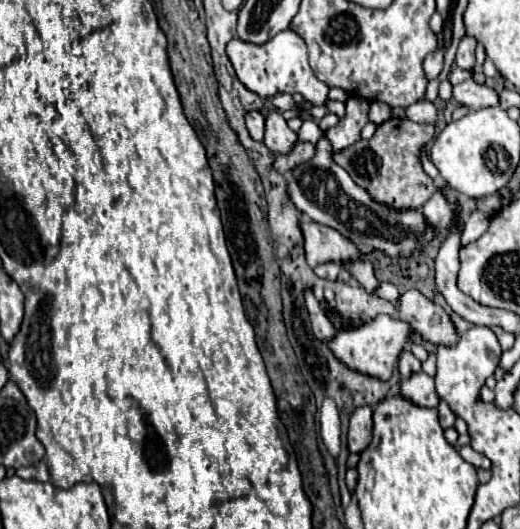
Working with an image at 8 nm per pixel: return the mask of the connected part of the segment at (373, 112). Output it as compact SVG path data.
M374 101L374 103L370 105L370 121L372 121L374 125L380 125L380 123L384 123L384 121L388 121L388 119L390 119L390 105Z

